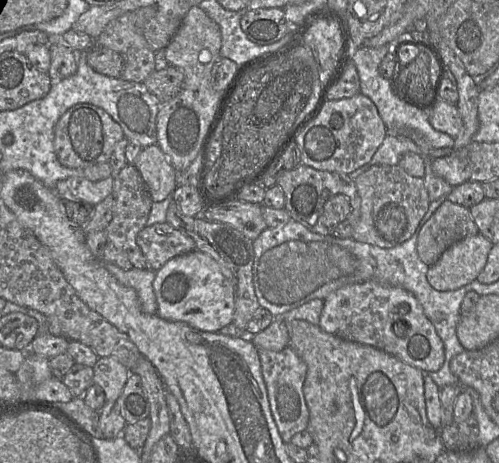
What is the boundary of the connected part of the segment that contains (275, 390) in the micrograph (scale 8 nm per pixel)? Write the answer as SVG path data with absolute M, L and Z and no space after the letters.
M291 346L281 351L258 349L258 354L273 419L281 439L289 443L296 433L307 429L309 422L309 410L303 392L307 365Z

